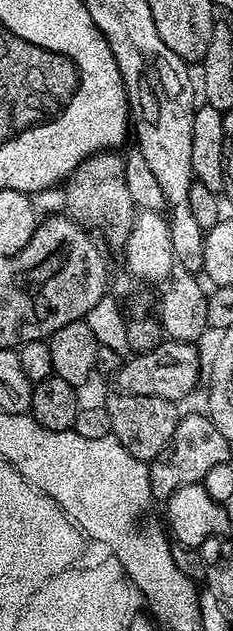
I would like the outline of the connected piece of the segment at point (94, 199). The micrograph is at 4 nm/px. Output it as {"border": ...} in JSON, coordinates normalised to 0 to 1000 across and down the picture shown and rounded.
{"border":[[[502,239],[395,242],[275,288],[275,336],[369,365],[421,363],[476,387],[532,390],[567,363],[579,326],[536,288],[536,250]]]}

